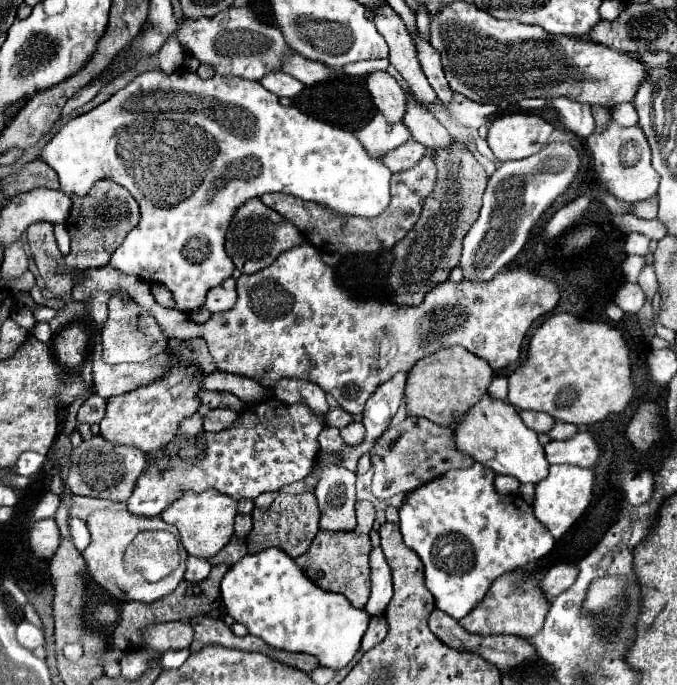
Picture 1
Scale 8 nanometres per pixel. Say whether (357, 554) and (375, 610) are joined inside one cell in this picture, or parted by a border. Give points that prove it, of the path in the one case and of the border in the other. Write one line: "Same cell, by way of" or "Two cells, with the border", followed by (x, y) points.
Two cells, with the border (365, 609), (371, 592), (371, 568), (369, 565), (369, 557), (371, 551), (373, 550), (373, 547)

